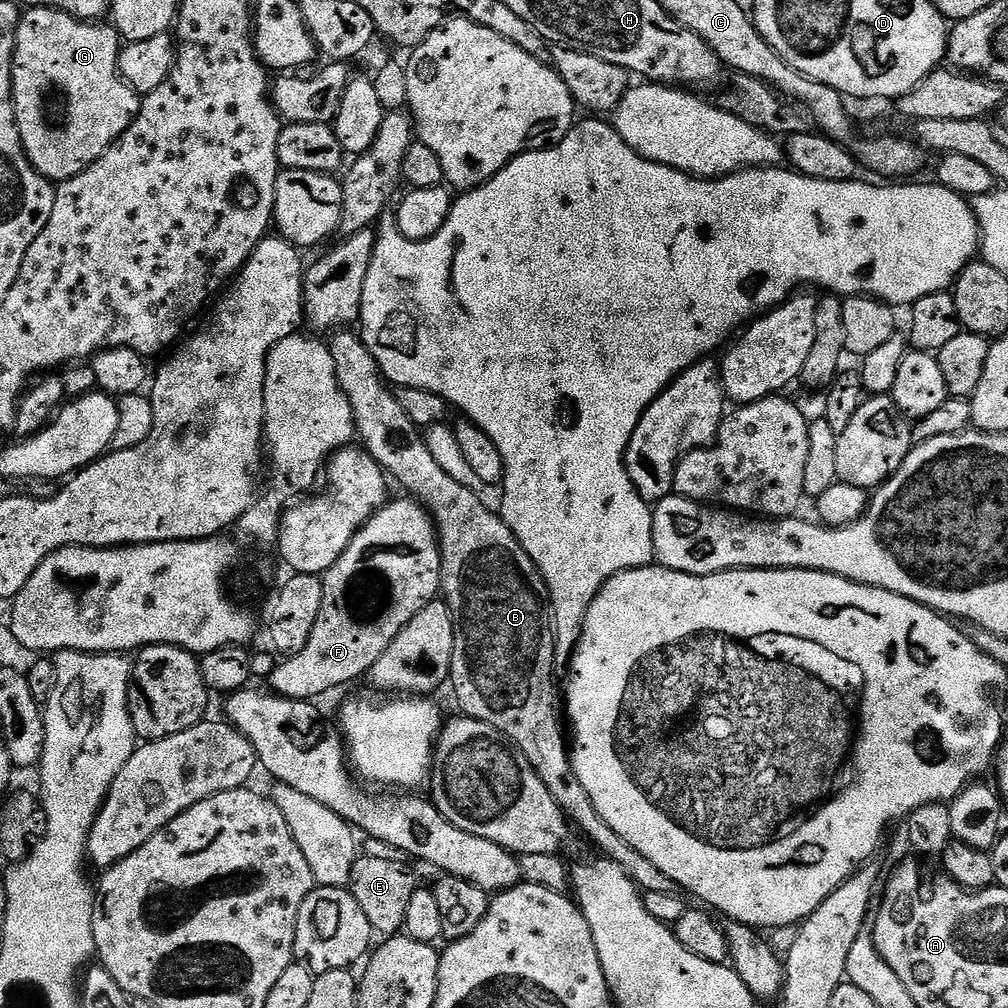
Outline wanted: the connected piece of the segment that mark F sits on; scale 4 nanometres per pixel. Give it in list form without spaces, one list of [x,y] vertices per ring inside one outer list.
[[[403,498],[404,500],[393,499],[384,505],[379,512],[375,512],[368,521],[365,522],[356,532],[356,537],[350,542],[350,546],[346,546],[346,550],[338,558],[338,562],[334,562],[334,566],[330,566],[330,570],[323,573],[322,579],[324,589],[322,590],[322,610],[318,610],[318,622],[314,622],[314,630],[310,634],[310,642],[306,642],[306,650],[302,650],[296,656],[289,656],[272,672],[272,688],[271,691],[277,696],[284,696],[288,700],[307,700],[315,701],[315,696],[324,696],[327,692],[332,692],[335,688],[340,688],[343,684],[348,684],[351,680],[367,677],[369,670],[374,666],[374,662],[378,662],[378,658],[382,658],[382,654],[386,654],[386,646],[390,646],[390,642],[394,642],[394,638],[398,638],[400,631],[414,618],[414,614],[418,614],[418,610],[426,610],[426,606],[431,600],[437,599],[441,595],[440,591],[440,542],[436,539],[436,525],[433,524],[431,516],[417,501],[411,498]]]

